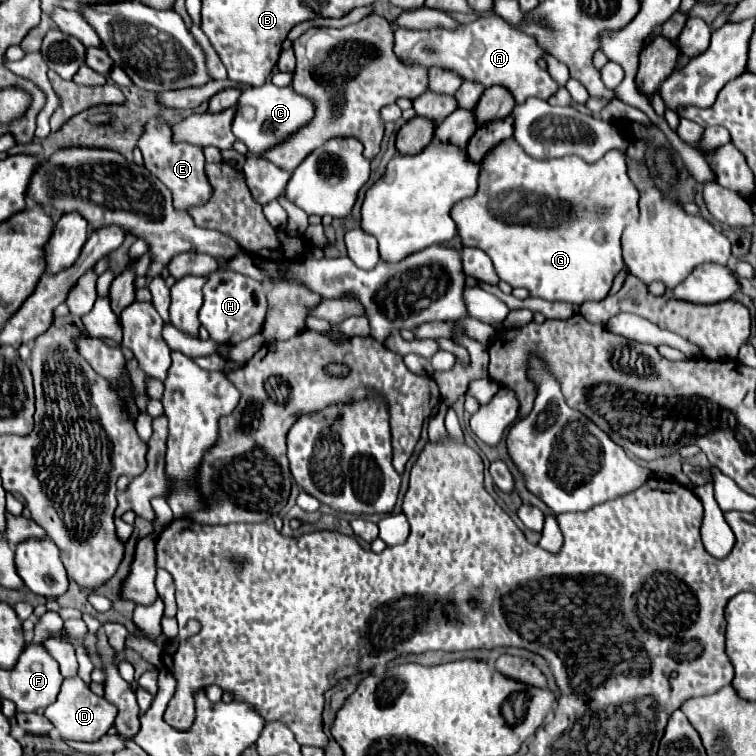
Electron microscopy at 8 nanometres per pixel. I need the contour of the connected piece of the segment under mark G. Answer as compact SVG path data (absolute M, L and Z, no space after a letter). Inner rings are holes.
M506 138L484 156L480 168L482 170L476 194L472 198L456 202L450 210L462 246L474 246L486 252L494 264L498 278L508 282L512 288L526 288L530 296L552 302L570 302L578 306L606 298L614 276L624 266L620 248L622 232L632 220L638 218L640 192L628 178L626 152L610 150L594 164L586 164L574 156L534 160L524 154L514 138Z

